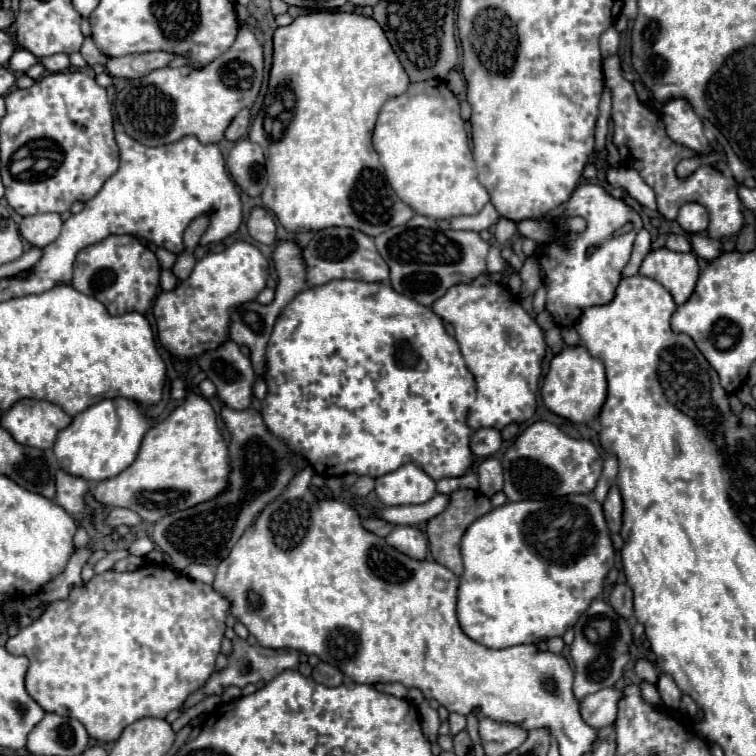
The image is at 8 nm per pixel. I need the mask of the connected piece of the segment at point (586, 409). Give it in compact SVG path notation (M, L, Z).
M584 346L564 348L558 356L552 358L550 370L544 378L540 394L542 394L542 400L548 410L552 410L554 414L558 414L570 422L588 424L590 420L598 420L600 410L606 402L606 394L608 394L604 364L598 358L590 358L590 354Z

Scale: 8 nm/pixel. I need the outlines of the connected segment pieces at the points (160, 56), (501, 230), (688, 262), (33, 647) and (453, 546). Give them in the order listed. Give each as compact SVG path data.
M146 52L146 54L128 54L120 58L108 58L108 74L114 78L142 78L156 68L168 66L176 56L168 52Z
M500 218L500 222L496 224L496 234L494 236L496 236L498 242L508 242L514 232L516 232L516 224L506 220L506 218Z
M660 248L644 258L640 274L660 282L680 306L692 296L696 280L700 276L700 266L698 258L692 252L680 254L668 248Z
M146 564L140 570L134 572L104 572L94 576L88 584L84 586L76 586L72 588L70 596L66 600L58 600L52 602L46 612L34 620L30 626L22 628L16 636L8 638L6 642L6 650L10 654L16 656L26 656L30 660L28 672L26 672L26 692L42 706L44 712L54 712L58 716L68 716L68 718L76 718L84 724L86 732L90 738L98 740L98 742L114 742L122 730L126 726L130 726L132 722L146 718L146 716L154 716L154 718L166 718L168 712L180 708L184 704L184 700L196 692L214 672L216 668L216 656L220 654L220 642L224 638L224 630L226 630L226 616L228 616L228 600L220 594L216 594L216 590L208 584L190 580L182 574L176 574L174 570L168 570L164 566L154 566L154 564Z
M460 488L456 492L450 494L450 506L444 510L444 514L438 514L436 518L432 518L432 522L428 522L428 528L426 528L426 534L428 534L428 540L430 540L430 552L434 556L436 562L440 562L442 566L446 566L448 570L452 570L456 576L460 576L464 572L464 566L462 566L462 554L460 554L460 538L464 534L464 530L480 516L484 516L486 512L492 510L492 504L490 504L490 498L476 492L476 490L470 490L470 488Z

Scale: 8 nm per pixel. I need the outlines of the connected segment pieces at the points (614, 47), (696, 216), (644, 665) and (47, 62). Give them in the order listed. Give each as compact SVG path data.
M610 26L602 36L600 36L600 52L602 56L612 56L618 52L618 44L620 44L620 34L616 32L614 26Z
M690 202L690 204L684 204L680 208L680 214L678 214L678 220L682 230L686 232L692 232L692 234L700 234L708 228L708 212L704 210L704 206L696 204L696 202Z
M638 660L636 662L636 674L640 676L640 680L644 680L644 682L650 682L652 686L656 686L656 682L658 682L658 670L648 662L648 660Z
M52 54L52 56L44 56L40 58L42 66L48 70L48 72L62 72L70 66L70 60L66 54Z

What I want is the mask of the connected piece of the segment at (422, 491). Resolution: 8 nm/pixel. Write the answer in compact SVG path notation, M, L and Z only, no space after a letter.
M414 464L376 478L376 496L384 506L424 504L436 494L434 480Z

